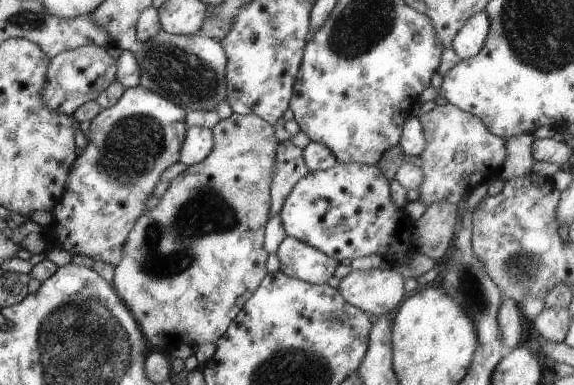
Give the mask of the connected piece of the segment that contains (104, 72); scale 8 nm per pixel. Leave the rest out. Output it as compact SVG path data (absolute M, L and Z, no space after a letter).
M96 46L75 47L51 57L45 73L46 81L41 89L43 103L50 110L68 114L84 102L94 100L115 79L116 60L109 57L104 48Z

